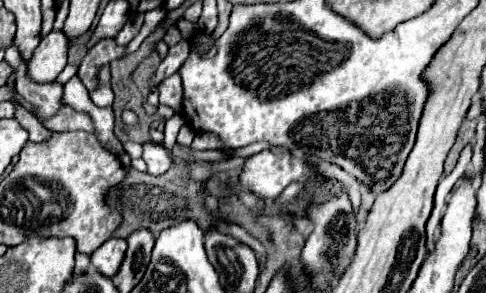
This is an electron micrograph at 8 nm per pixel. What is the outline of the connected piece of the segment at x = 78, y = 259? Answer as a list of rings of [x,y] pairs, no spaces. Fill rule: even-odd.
[[[75,253],[75,267],[74,274],[81,275],[82,273],[87,273],[91,267],[90,258],[86,254]]]

